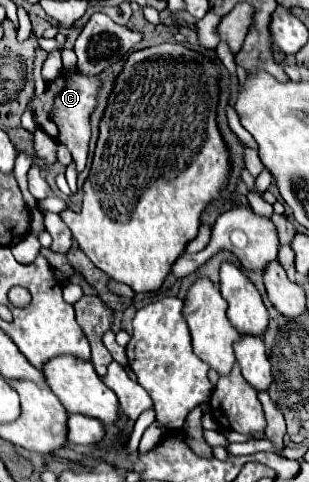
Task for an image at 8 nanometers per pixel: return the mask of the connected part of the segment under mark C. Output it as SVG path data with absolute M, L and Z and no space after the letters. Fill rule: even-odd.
M62 71L60 77L56 77L52 83L48 83L46 93L50 93L50 111L48 115L44 113L44 95L42 97L32 97L30 105L34 111L34 117L40 125L40 129L44 129L48 135L52 135L52 139L56 139L58 143L64 143L76 165L78 171L84 169L86 165L86 157L88 157L88 141L90 141L90 113L96 105L96 93L100 87L100 79L98 77L82 77L78 71Z

